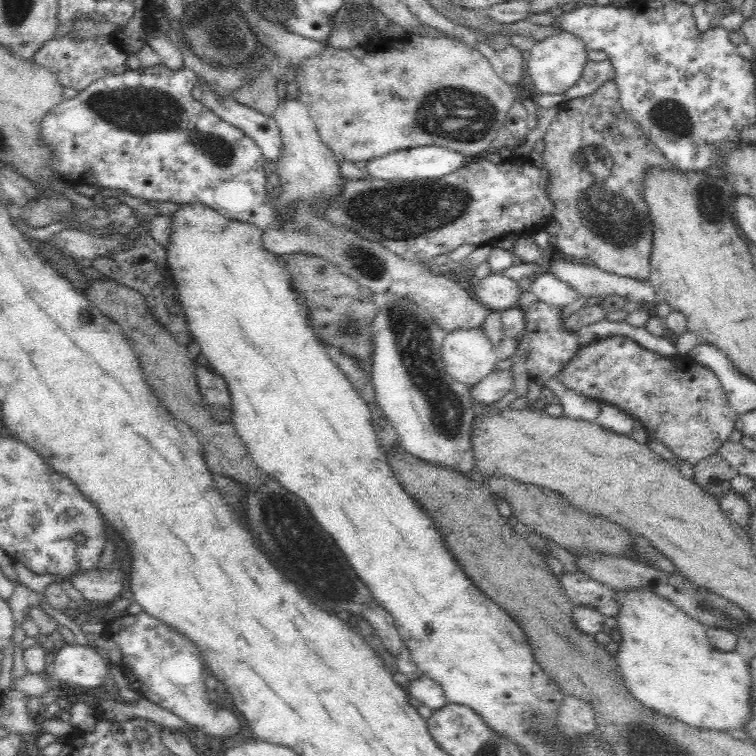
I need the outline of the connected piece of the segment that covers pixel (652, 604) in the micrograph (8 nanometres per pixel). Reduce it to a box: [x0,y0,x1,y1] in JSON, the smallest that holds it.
[613,589,751,730]

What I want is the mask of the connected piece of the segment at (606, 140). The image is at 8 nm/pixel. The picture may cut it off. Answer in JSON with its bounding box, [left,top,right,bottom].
[542,80,679,280]

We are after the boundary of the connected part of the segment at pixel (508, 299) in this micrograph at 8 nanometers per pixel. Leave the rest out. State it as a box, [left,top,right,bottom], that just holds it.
[473,273,522,311]

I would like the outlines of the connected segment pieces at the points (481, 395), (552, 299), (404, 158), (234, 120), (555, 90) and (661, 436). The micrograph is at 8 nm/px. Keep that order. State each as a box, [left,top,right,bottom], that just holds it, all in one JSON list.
[[469,369,514,407],[528,273,579,308],[365,145,465,180],[200,84,282,162],[525,31,589,94],[557,336,738,465]]

